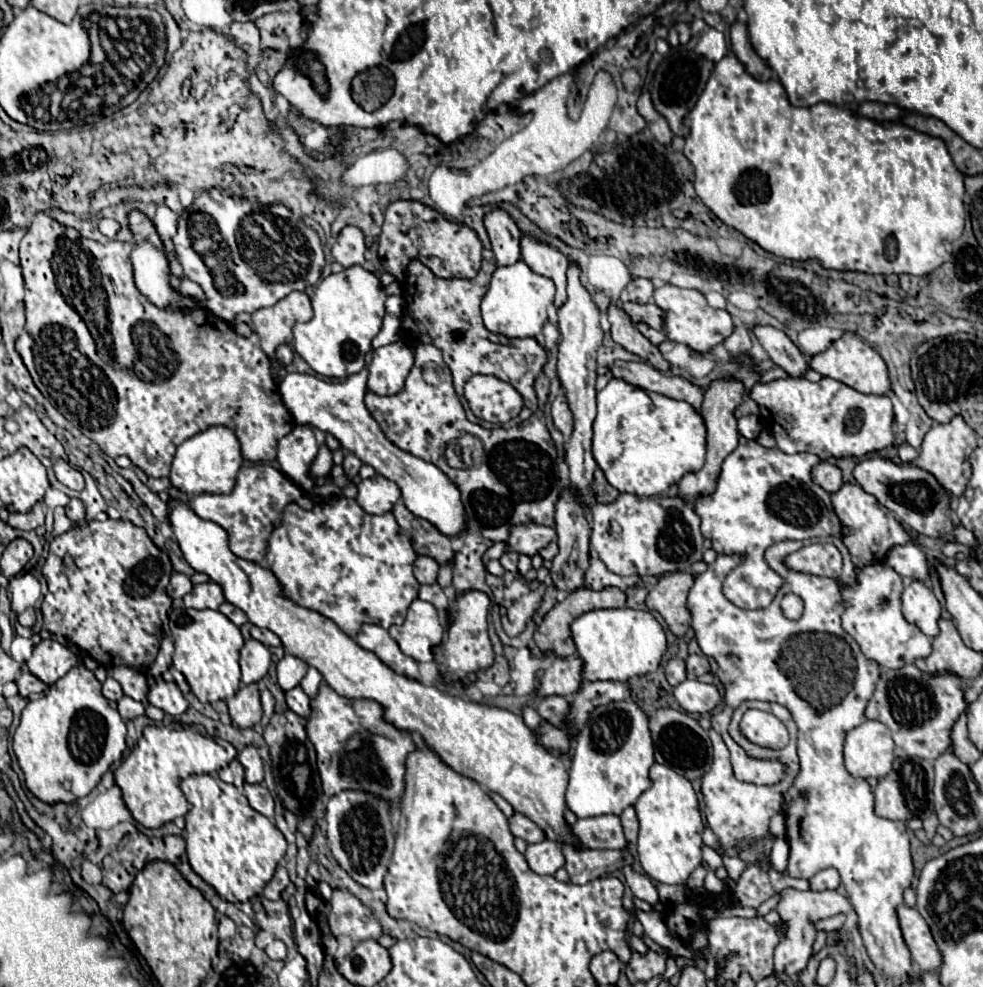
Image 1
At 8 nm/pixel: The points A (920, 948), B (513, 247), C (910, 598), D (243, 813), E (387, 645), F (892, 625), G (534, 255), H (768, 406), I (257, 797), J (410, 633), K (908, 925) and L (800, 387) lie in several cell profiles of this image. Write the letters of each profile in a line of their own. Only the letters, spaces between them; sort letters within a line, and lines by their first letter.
A K
B
C
D
E
F
G
H L
I
J

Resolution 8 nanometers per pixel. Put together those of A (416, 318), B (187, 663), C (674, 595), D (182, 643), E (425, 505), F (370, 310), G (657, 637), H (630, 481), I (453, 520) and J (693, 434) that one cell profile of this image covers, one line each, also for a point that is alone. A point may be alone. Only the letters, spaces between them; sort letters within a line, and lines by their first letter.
A
B D
C
E I
F
G
H J

